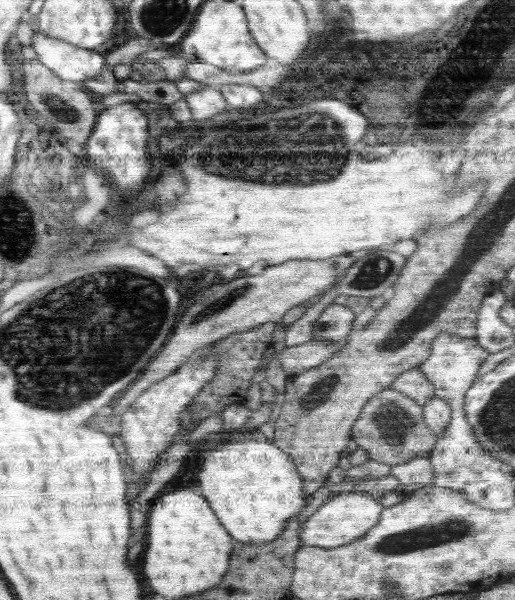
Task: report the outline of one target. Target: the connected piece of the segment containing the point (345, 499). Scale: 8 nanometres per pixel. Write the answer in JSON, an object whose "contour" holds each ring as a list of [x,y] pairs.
{"contour":[[[365,492],[331,494],[318,510],[303,522],[299,529],[300,544],[309,547],[335,548],[364,537],[377,524],[384,506]]]}

